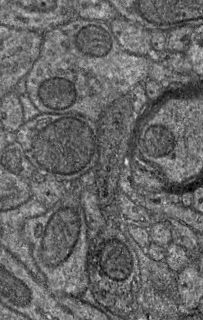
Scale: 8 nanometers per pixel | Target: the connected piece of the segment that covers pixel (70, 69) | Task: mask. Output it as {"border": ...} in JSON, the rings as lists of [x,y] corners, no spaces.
{"border":[[[75,18],[43,35],[40,55],[26,77],[27,95],[40,113],[78,113],[97,122],[117,99],[127,95],[137,84],[149,78],[152,56],[138,56],[125,51],[112,33],[109,22]]]}

